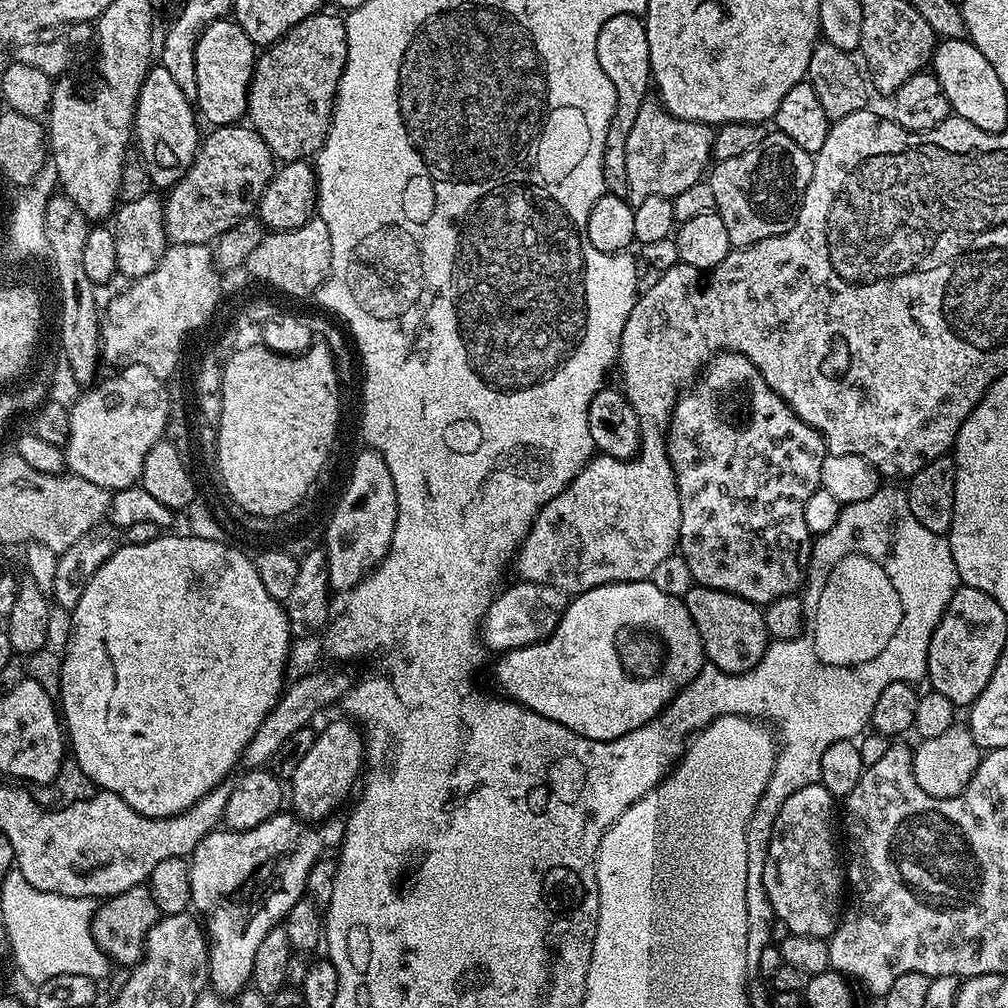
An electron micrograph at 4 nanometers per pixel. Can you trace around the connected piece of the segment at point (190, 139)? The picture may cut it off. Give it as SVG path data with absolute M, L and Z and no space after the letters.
M161 66L149 68L136 99L134 144L140 147L138 155L157 189L171 188L184 177L194 162L196 149L200 147L202 139L202 132L196 129L196 120L198 116L193 101L188 100L181 87L170 78L169 71Z

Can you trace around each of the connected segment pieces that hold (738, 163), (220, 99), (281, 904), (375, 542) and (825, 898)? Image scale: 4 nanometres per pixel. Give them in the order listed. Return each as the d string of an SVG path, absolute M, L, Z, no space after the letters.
M769 131L746 154L726 158L711 169L710 181L716 199L715 211L726 222L733 249L745 248L762 238L786 234L794 226L806 186L812 177L813 153L802 150L798 142L790 142L782 133Z
M235 19L214 21L198 38L197 96L194 104L199 115L209 120L209 125L236 124L245 119L248 111L248 88L252 84L252 69L256 67L257 59L257 45L244 33L242 26L236 24Z
M281 810L262 822L262 826L254 826L254 830L217 830L206 834L206 838L198 842L188 865L191 907L199 913L206 925L208 983L215 995L236 998L249 987L254 970L254 953L258 951L262 938L266 938L266 934L270 934L270 930L284 920L295 903L305 899L310 866L314 866L314 862L325 855L324 847L339 849L344 840L344 820L338 817L333 814L317 826L312 822L305 823L291 811Z
M376 454L360 456L352 476L352 484L326 536L325 546L332 565L332 578L328 582L333 591L351 591L363 581L368 572L375 569L392 544L396 520L397 505L394 503L392 482L384 462Z
M819 782L802 786L802 790L794 790L794 794L790 794L786 802L782 802L782 810L778 810L778 818L774 822L764 867L766 898L770 898L770 906L777 921L781 925L784 923L788 927L787 931L794 936L822 940L831 936L840 922L842 905L846 900L846 876L842 871L841 849L840 852L836 849L838 824L837 821L836 824L832 821L832 804L834 797Z

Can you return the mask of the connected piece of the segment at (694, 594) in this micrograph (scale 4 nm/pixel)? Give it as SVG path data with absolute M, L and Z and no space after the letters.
M692 586L682 596L686 610L694 622L704 647L704 659L718 670L730 674L742 674L750 670L764 657L770 637L767 632L764 613L746 598L723 592L717 588Z

